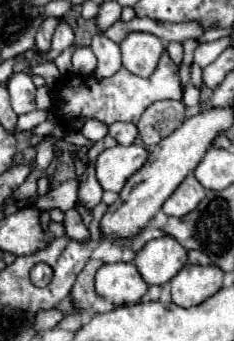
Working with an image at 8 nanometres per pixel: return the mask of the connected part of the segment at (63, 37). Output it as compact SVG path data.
M61 19L59 25L57 25L57 29L55 29L55 33L53 33L51 53L53 53L53 55L59 55L63 49L67 49L67 47L73 45L73 39L75 39L73 29L69 27L69 23L67 23L65 19Z

